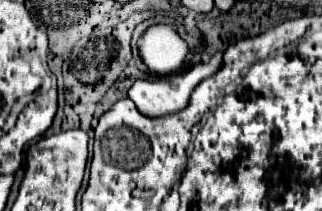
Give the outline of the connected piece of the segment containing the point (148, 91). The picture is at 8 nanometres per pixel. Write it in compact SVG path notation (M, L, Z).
M216 53L206 63L196 63L184 75L176 75L174 79L160 79L160 81L136 81L128 97L134 101L136 109L142 115L158 117L178 113L188 107L192 91L204 81L206 77L214 75L222 67L222 53Z

